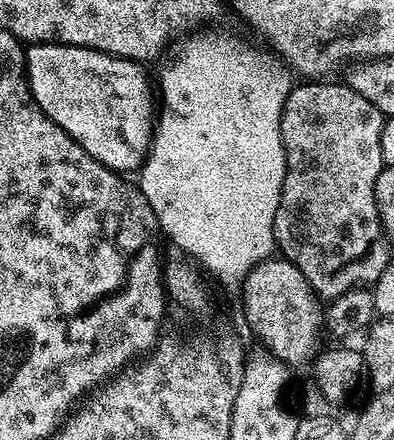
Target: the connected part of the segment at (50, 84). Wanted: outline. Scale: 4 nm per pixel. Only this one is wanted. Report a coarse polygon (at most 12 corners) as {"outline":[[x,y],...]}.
{"outline":[[31,44],[34,103],[92,159],[141,170],[156,93],[141,64]]}

